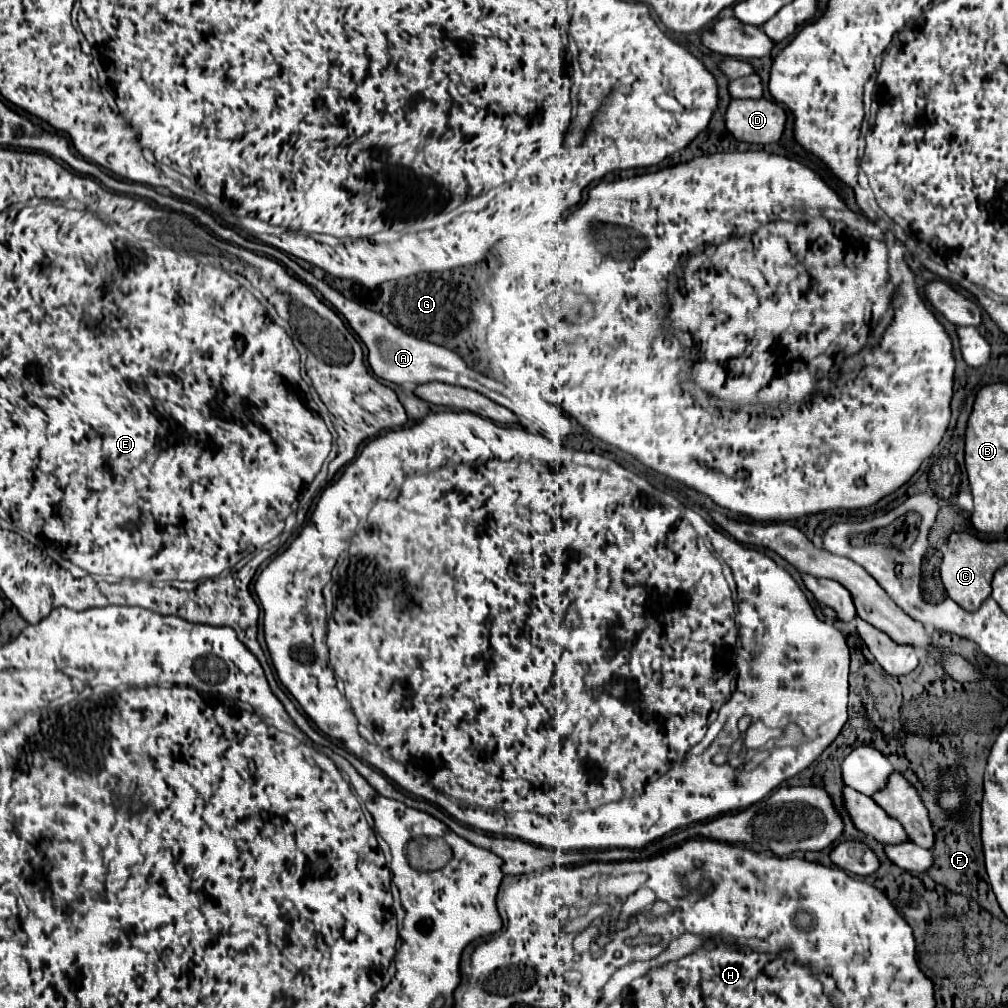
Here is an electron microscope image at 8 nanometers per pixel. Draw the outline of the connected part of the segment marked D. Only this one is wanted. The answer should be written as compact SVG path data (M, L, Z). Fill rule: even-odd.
M732 99L726 115L726 129L744 143L774 143L786 125L784 109L768 99Z

